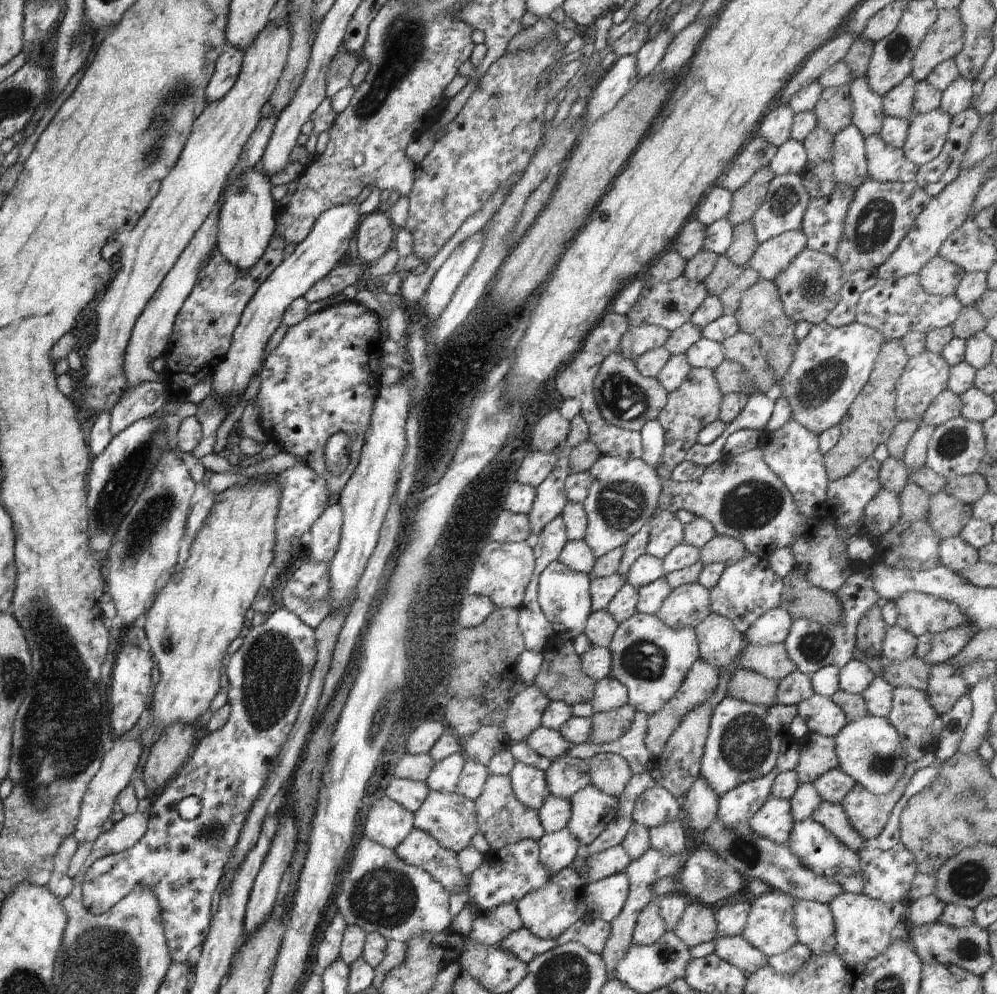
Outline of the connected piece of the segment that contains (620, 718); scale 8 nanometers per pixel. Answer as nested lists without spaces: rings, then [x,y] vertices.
[[[628,704],[604,713],[594,713],[590,740],[592,744],[600,745],[615,742],[630,730],[636,711]]]

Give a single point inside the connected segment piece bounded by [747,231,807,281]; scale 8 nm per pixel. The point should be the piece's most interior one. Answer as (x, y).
(771, 257)

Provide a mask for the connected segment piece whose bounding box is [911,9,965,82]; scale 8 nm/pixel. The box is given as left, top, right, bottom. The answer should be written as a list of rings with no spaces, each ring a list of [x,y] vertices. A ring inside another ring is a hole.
[[[939,10],[938,19],[918,44],[912,60],[911,76],[917,81],[927,80],[934,68],[946,60],[954,59],[964,47],[964,24],[959,10]]]

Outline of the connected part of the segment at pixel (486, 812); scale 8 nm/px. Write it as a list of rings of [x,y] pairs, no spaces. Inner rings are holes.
[[[490,775],[480,798],[475,801],[479,832],[493,851],[502,850],[516,842],[531,839],[539,842],[544,836],[544,828],[538,810],[524,806],[514,795],[508,775]]]

